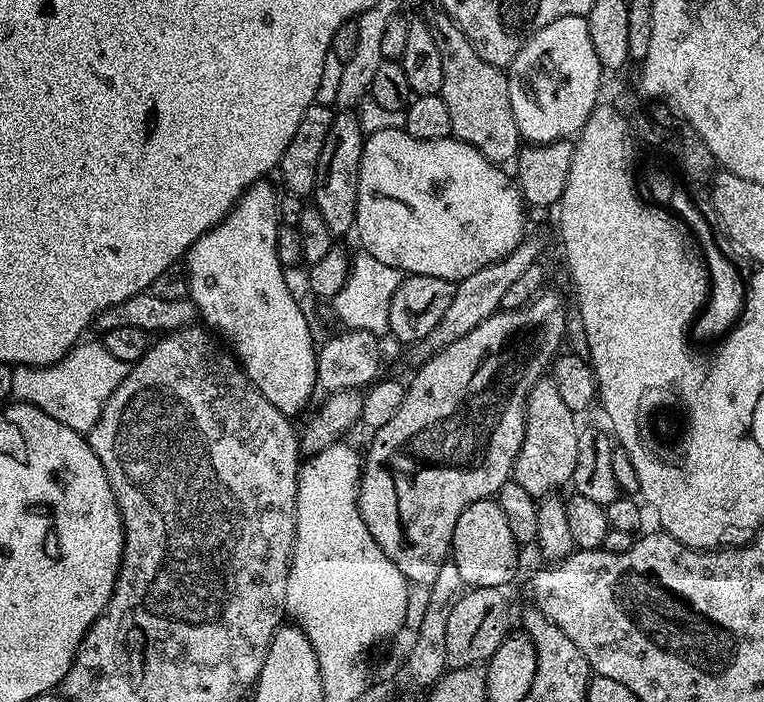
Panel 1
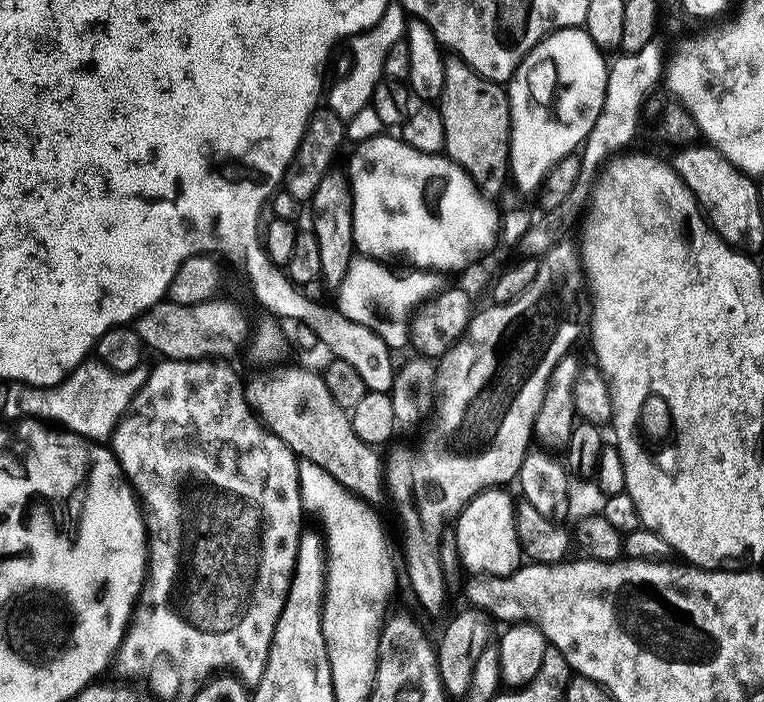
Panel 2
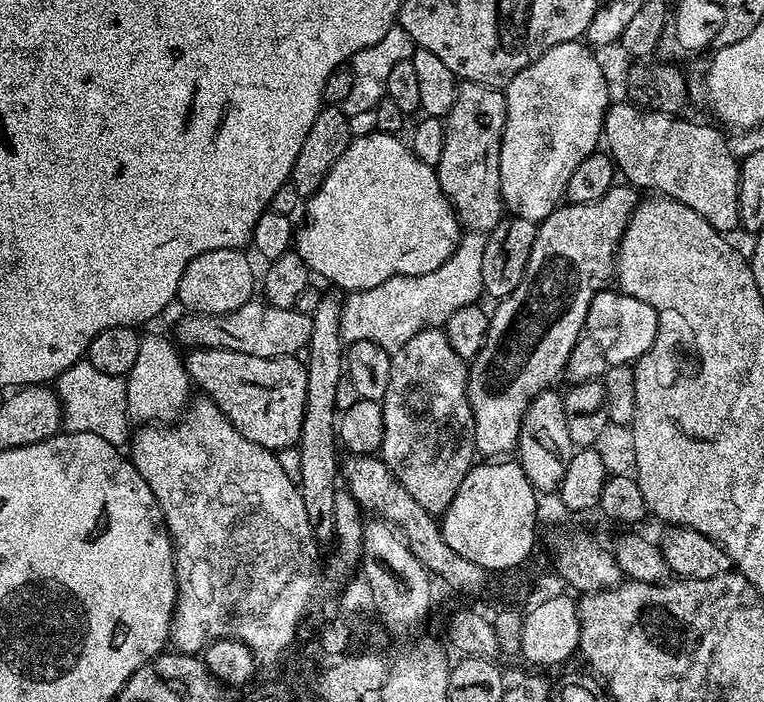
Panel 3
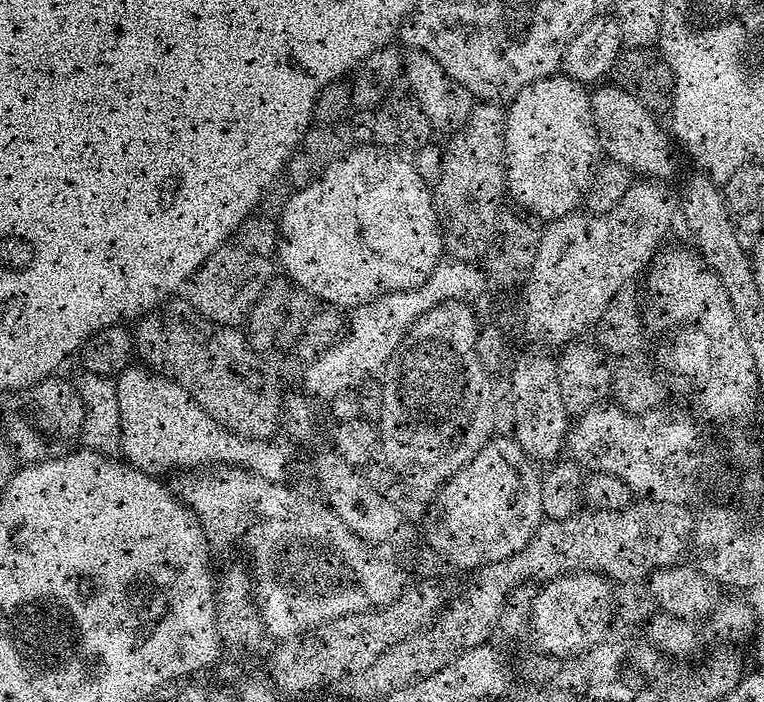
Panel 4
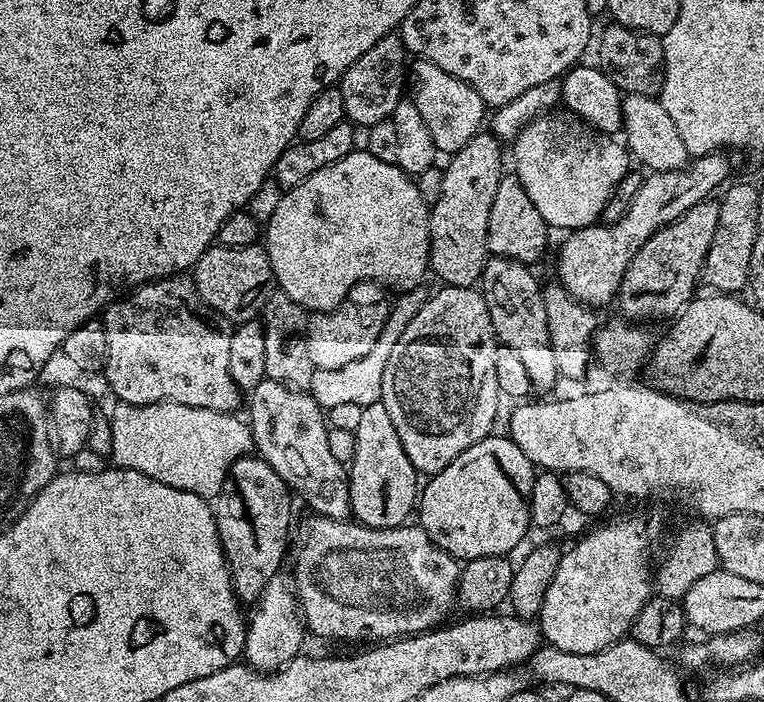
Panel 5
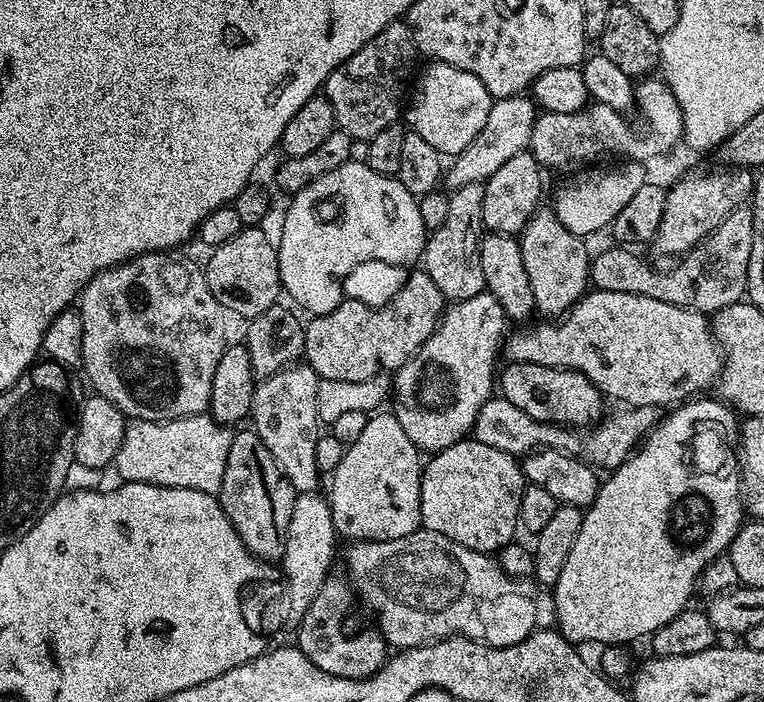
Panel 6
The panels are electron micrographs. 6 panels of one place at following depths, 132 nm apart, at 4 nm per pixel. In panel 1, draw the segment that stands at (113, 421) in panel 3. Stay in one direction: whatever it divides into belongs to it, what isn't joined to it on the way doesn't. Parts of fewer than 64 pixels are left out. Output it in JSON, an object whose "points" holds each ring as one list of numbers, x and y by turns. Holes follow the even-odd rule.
{"points":[[84,342,71,348,58,362,44,368,13,367,12,400,34,406,50,414,50,418,58,418,62,426,70,426,70,430,87,434,98,422,108,399,128,377,129,367,126,362,114,358,103,342]]}

